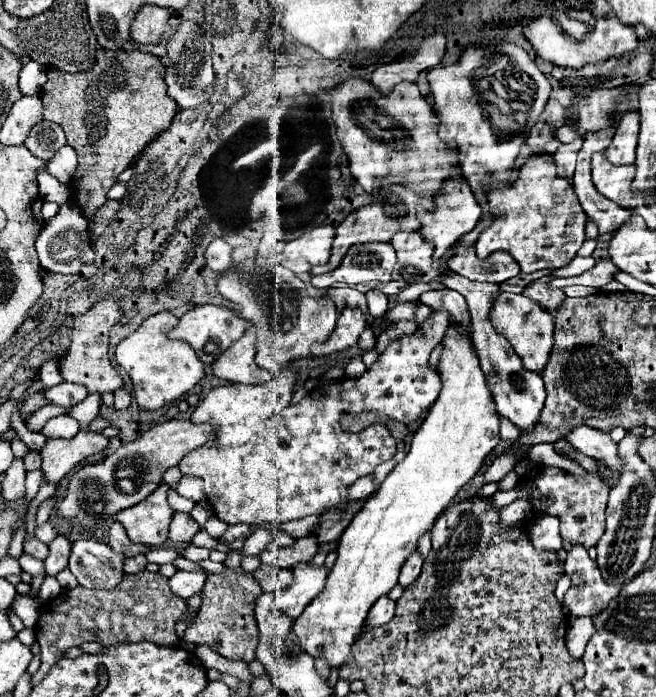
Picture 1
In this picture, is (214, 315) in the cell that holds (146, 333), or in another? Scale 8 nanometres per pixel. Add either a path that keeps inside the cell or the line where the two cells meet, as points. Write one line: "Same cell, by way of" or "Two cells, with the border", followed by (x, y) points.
Two cells, with the border (177, 324), (168, 333), (168, 337), (171, 340), (182, 340), (190, 344), (193, 350), (195, 350), (196, 355), (205, 365)

